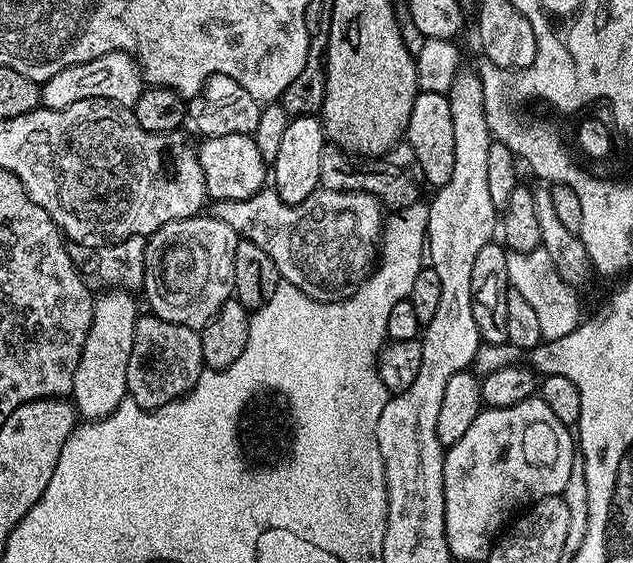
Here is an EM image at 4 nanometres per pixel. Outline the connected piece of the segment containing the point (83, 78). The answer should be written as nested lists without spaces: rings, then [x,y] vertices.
[[[108,52],[99,58],[91,58],[91,62],[67,66],[67,70],[59,70],[59,74],[47,78],[41,84],[41,104],[51,110],[63,110],[75,102],[95,98],[132,109],[142,90],[143,77],[137,61],[125,52]]]

